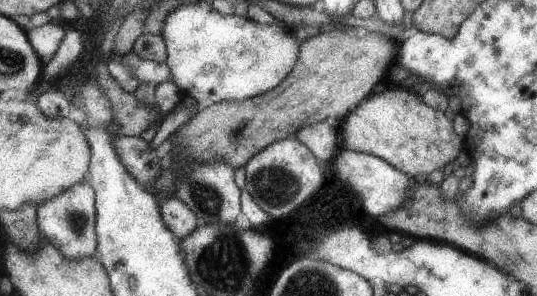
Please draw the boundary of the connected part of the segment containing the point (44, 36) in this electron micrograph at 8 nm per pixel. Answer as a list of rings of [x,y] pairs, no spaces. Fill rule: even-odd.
[[[52,20],[28,31],[28,38],[31,39],[32,46],[35,47],[44,64],[52,60],[64,36],[66,30],[59,20]]]

